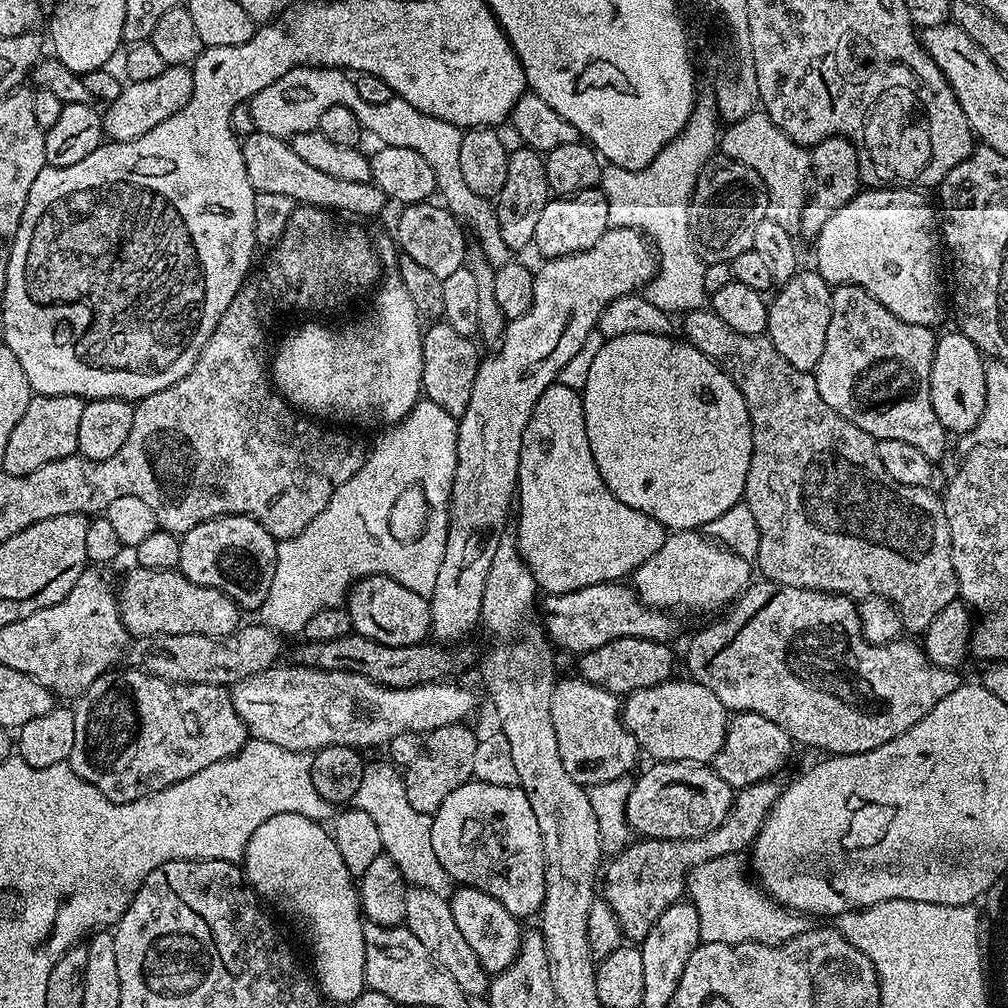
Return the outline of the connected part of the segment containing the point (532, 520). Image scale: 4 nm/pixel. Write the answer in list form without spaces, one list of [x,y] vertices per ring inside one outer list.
[[[557,382],[550,385],[544,391],[544,396],[538,398],[538,402],[530,414],[528,429],[522,434],[522,450],[520,451],[518,478],[516,479],[516,496],[518,497],[518,508],[520,504],[520,513],[517,516],[515,513],[514,516],[514,528],[516,524],[514,535],[516,544],[520,548],[520,557],[526,562],[530,574],[534,574],[537,589],[543,590],[545,593],[553,596],[566,594],[574,590],[582,590],[586,586],[594,586],[595,584],[610,584],[623,581],[625,578],[631,577],[636,568],[642,566],[642,562],[646,562],[646,558],[651,558],[652,555],[658,554],[658,550],[662,550],[662,542],[664,541],[666,530],[661,524],[654,518],[650,518],[646,514],[642,514],[622,502],[618,502],[618,498],[614,498],[614,494],[610,494],[606,482],[602,482],[602,474],[598,474],[598,466],[594,466],[594,454],[590,454],[590,450],[588,449],[584,401],[581,393],[577,389],[565,384]]]

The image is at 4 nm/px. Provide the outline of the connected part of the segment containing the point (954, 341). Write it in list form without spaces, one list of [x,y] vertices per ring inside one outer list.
[[[958,330],[951,331],[946,333],[945,336],[941,335],[936,341],[934,362],[930,370],[928,400],[934,406],[934,414],[938,414],[938,422],[942,422],[945,432],[963,434],[972,432],[974,426],[978,426],[978,422],[982,418],[982,412],[986,410],[986,374],[984,373],[986,360],[974,346],[974,342],[970,342],[970,338],[966,338],[966,334],[962,334]]]

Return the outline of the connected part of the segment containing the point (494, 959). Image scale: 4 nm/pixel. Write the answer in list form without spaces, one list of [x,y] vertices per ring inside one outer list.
[[[457,887],[451,893],[450,903],[454,922],[458,922],[458,930],[462,930],[466,946],[478,954],[478,962],[485,971],[495,974],[509,968],[520,949],[522,927],[520,928],[521,921],[518,917],[510,914],[510,910],[506,910],[498,898],[490,898],[490,894],[477,888]]]

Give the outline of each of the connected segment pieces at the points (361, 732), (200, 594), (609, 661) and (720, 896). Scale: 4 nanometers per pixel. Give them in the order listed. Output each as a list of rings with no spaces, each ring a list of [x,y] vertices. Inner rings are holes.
[[[273,666],[262,670],[258,674],[252,674],[250,678],[242,678],[242,682],[231,685],[232,702],[234,710],[238,712],[238,718],[242,718],[245,728],[248,730],[249,737],[265,740],[266,742],[274,742],[274,746],[282,746],[286,750],[294,750],[295,752],[311,752],[315,753],[318,748],[326,746],[350,746],[367,750],[375,744],[387,746],[389,742],[397,736],[397,734],[406,734],[407,732],[419,732],[427,734],[438,730],[438,726],[450,726],[451,724],[459,724],[467,721],[468,715],[476,708],[476,696],[468,688],[456,684],[460,682],[437,682],[435,684],[423,684],[417,688],[387,688],[381,684],[370,682],[370,678],[362,678],[362,674],[350,674],[342,670],[322,670],[321,668],[305,668],[303,666],[295,666],[296,668],[280,668],[281,666]]]
[[[139,566],[124,576],[124,581],[118,584],[118,599],[120,601],[120,617],[129,637],[165,636],[166,634],[206,634],[207,636],[228,636],[241,627],[242,609],[226,594],[214,590],[210,586],[198,586],[187,580],[179,570],[146,570]]]
[[[618,638],[614,642],[606,642],[606,646],[598,646],[598,650],[590,650],[579,657],[579,679],[590,682],[599,688],[613,692],[618,698],[628,696],[634,690],[642,690],[646,686],[658,686],[662,682],[673,679],[672,652],[667,643],[646,638]]]
[[[729,857],[707,860],[691,868],[685,877],[686,896],[690,903],[698,910],[698,926],[703,943],[726,942],[727,944],[741,944],[753,940],[759,944],[785,944],[792,937],[805,931],[797,913],[784,907],[767,895],[759,883],[747,880],[740,873],[736,864],[730,863]]]

